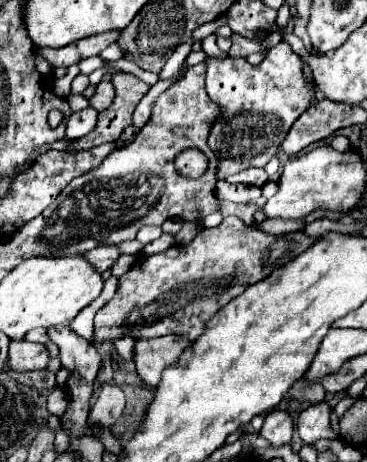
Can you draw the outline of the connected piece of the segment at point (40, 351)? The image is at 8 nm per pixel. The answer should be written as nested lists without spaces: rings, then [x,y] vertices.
[[[10,342],[8,350],[8,366],[16,374],[26,374],[26,372],[36,372],[44,370],[48,364],[50,356],[44,346],[34,344],[34,342]]]

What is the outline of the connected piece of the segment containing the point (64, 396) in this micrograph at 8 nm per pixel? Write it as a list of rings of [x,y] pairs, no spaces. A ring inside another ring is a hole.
[[[56,386],[47,399],[46,408],[54,416],[62,416],[68,406],[68,390],[64,386]]]

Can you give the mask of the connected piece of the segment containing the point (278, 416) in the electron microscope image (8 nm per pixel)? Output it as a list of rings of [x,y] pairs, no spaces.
[[[274,410],[266,416],[260,436],[264,436],[272,446],[282,446],[290,442],[292,432],[294,432],[294,424],[292,424],[290,414],[282,410]]]

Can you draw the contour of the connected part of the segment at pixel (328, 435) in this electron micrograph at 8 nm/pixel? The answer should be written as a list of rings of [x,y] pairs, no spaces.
[[[326,402],[308,406],[300,412],[296,428],[304,444],[314,444],[318,440],[338,440],[338,434],[330,428],[330,406]]]

